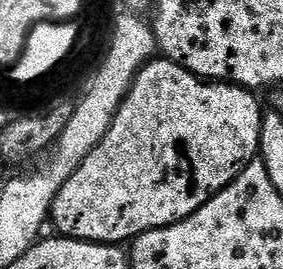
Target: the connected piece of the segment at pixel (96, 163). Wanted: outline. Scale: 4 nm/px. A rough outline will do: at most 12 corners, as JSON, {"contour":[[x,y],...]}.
{"contour":[[166,58],[51,207],[119,246],[259,156],[252,89]]}

